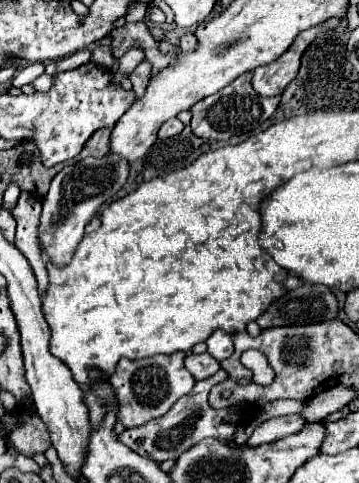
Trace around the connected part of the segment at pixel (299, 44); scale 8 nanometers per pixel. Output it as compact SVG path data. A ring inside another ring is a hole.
M332 18L332 20L324 22L322 26L300 32L296 36L296 40L292 42L292 46L278 60L252 70L252 86L256 88L256 92L260 92L260 96L282 94L284 88L290 84L290 80L296 76L296 72L300 68L300 56L304 54L304 48L308 48L308 44L316 38L316 34L320 30L336 26L338 22L340 22L340 18Z

